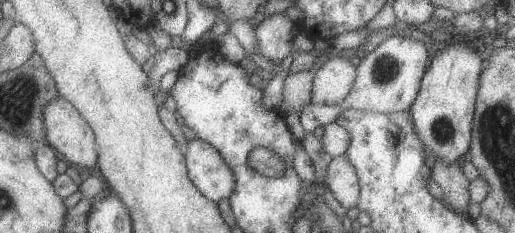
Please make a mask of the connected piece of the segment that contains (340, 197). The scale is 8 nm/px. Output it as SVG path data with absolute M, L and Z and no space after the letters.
M345 154L334 157L330 162L327 167L326 184L344 209L348 210L358 205L359 177L356 168Z

